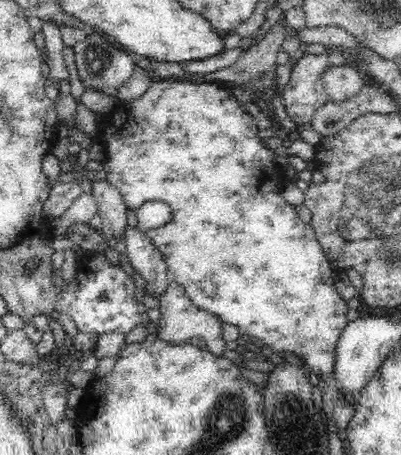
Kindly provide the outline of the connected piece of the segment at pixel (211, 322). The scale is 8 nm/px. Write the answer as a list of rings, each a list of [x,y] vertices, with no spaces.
[[[171,282],[168,293],[160,298],[160,308],[154,315],[156,321],[156,332],[166,341],[179,343],[192,340],[195,336],[201,336],[206,343],[206,349],[214,355],[223,356],[226,352],[226,341],[222,338],[222,321],[214,313],[199,309],[183,294],[180,286]]]

